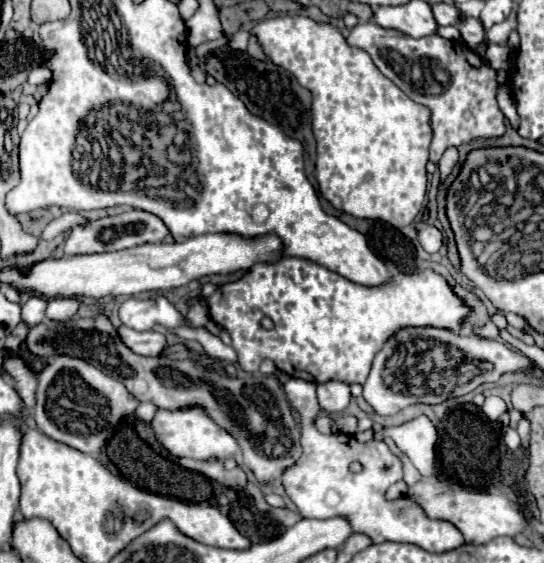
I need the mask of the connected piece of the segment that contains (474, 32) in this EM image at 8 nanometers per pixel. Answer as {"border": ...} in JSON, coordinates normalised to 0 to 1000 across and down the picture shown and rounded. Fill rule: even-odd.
{"border":[[[853,28],[853,43],[842,43],[842,53],[846,53],[853,75],[864,85],[868,82],[879,82],[890,71],[890,64],[893,64],[893,53],[882,43],[882,36],[879,32],[868,32],[868,28]]]}

